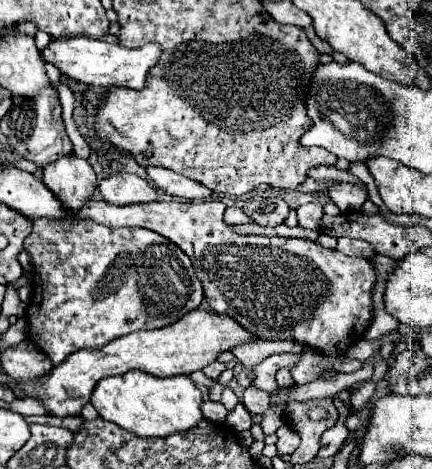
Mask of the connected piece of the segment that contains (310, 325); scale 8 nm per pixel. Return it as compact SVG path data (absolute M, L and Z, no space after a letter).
M220 199L192 201L192 203L140 203L116 207L104 201L88 201L78 211L78 219L92 219L108 227L144 227L172 243L176 243L194 265L198 279L204 285L204 295L216 313L226 313L244 329L266 341L294 339L324 355L340 355L352 343L360 341L372 319L372 287L376 283L374 267L368 259L348 257L340 251L326 249L316 241L284 239L284 237L246 237L232 231L224 223L226 205Z

